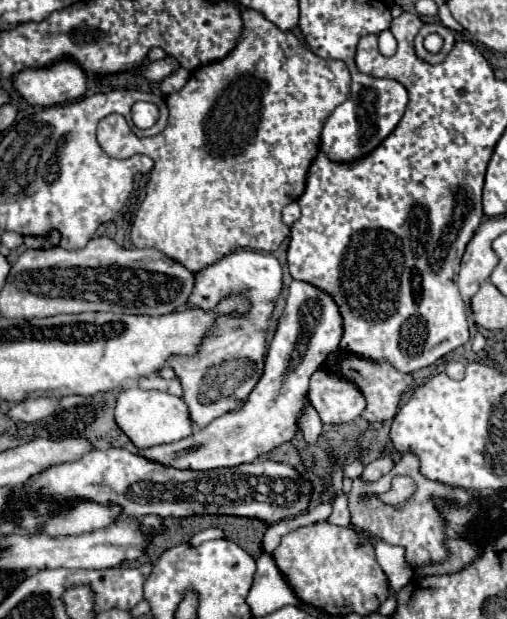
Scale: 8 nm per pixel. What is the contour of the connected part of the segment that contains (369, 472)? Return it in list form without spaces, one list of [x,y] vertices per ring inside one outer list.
[[[383,453],[381,459],[369,463],[369,465],[363,469],[361,479],[363,479],[363,481],[377,481],[377,479],[381,479],[385,473],[389,473],[391,467],[393,467],[391,455],[389,455],[389,453]]]

